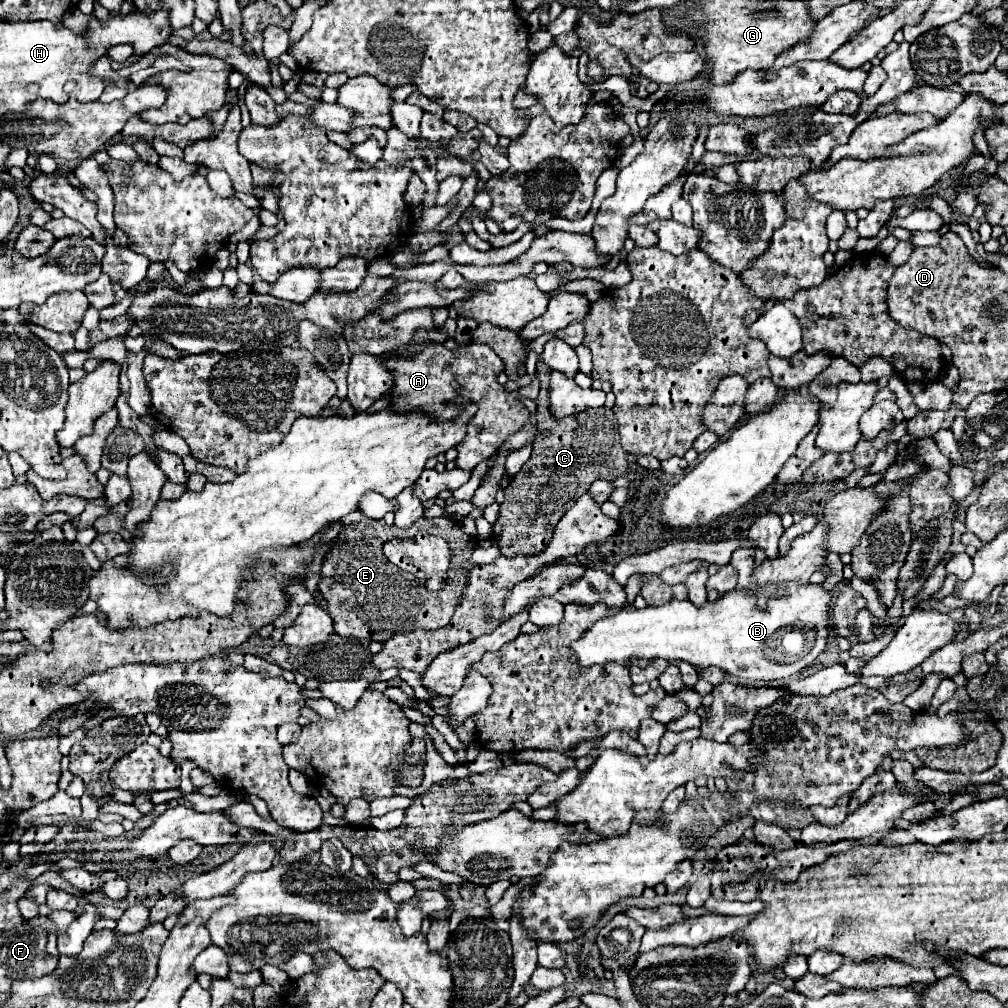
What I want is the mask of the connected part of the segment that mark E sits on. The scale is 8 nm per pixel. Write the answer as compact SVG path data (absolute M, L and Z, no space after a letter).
M440 516L432 520L420 518L416 520L416 524L412 524L412 528L408 528L408 534L416 534L416 530L424 530L444 538L452 552L448 584L440 592L428 592L420 582L416 582L412 574L396 568L386 560L382 552L384 542L380 542L380 538L374 538L374 532L382 532L382 530L398 532L400 528L386 526L384 520L370 520L370 518L362 518L360 522L344 526L342 532L332 542L328 554L324 556L318 590L328 602L328 614L334 620L334 630L340 636L348 636L348 638L384 642L388 640L388 636L394 634L444 628L450 622L456 604L466 590L468 574L472 570L470 556L478 540L462 532L458 522L454 522L448 516Z

